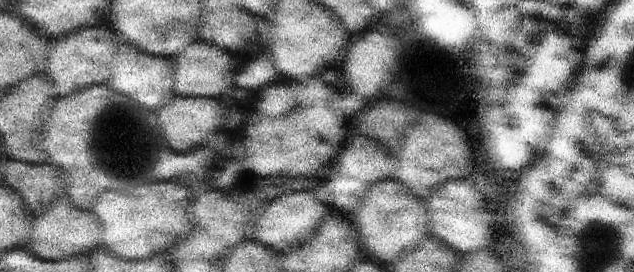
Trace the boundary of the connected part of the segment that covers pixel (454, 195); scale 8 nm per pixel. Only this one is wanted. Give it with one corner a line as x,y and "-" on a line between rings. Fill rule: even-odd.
471,179
445,182
427,198
425,206
429,210
429,235
441,238
459,252
490,248
491,222
483,218
483,194
479,192
479,187
473,186

